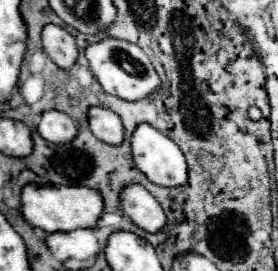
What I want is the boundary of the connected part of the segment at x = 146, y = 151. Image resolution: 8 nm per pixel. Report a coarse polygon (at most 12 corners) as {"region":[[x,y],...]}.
{"region":[[143,123],[131,137],[137,169],[161,187],[187,185],[177,143]]}

